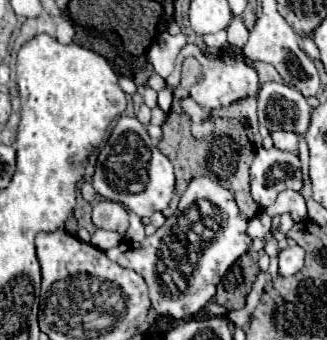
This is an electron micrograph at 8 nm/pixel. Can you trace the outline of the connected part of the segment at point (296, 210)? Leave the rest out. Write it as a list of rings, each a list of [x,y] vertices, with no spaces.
[[[283,190],[277,198],[277,202],[267,208],[267,212],[271,216],[275,214],[291,214],[291,218],[295,222],[301,222],[307,218],[307,208],[305,208],[305,202],[303,202],[303,196],[295,190]]]

